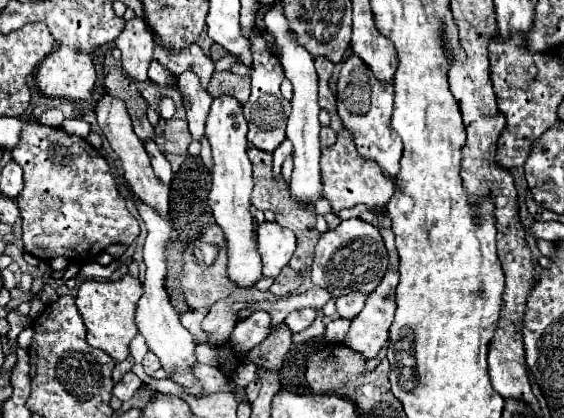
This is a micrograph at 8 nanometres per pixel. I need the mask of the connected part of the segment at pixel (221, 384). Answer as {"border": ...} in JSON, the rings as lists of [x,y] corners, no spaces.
{"border":[[[208,364],[192,366],[192,374],[198,376],[198,380],[202,382],[202,388],[206,392],[232,392],[234,390],[234,382],[224,378],[216,368],[212,368]]]}

